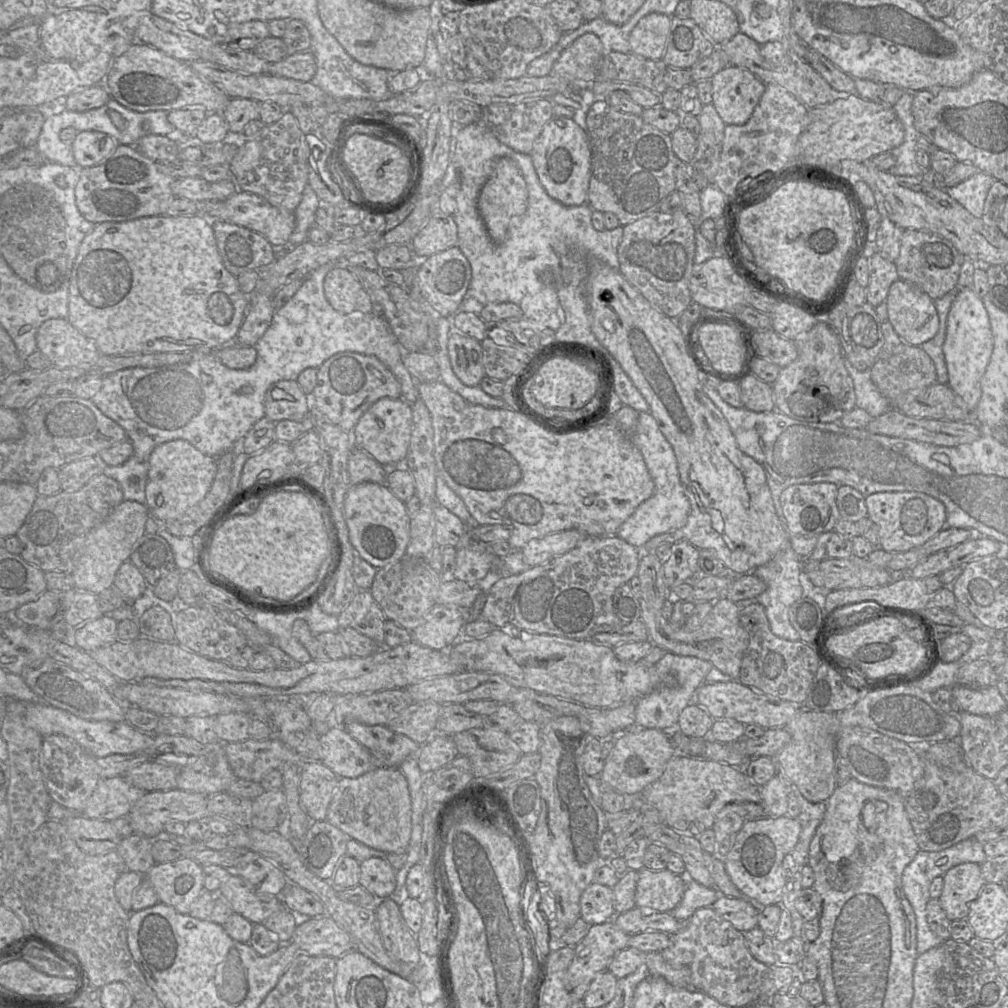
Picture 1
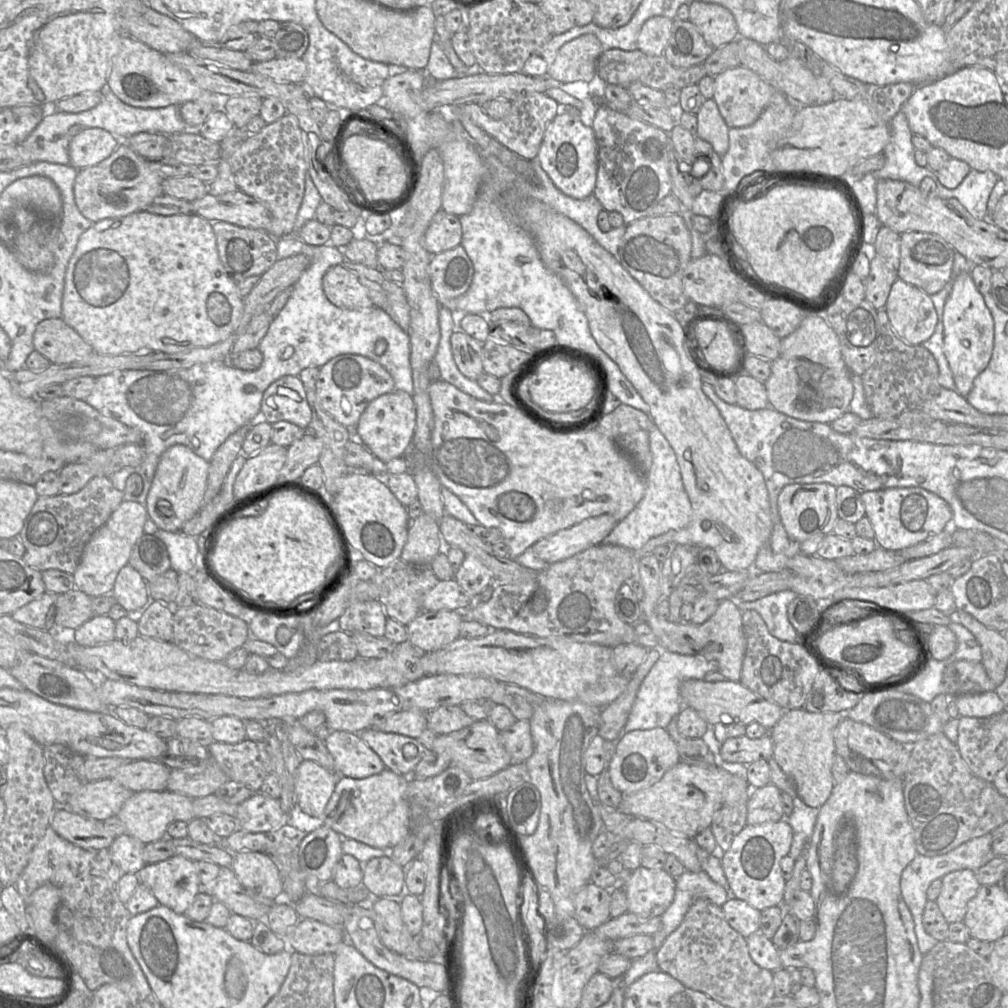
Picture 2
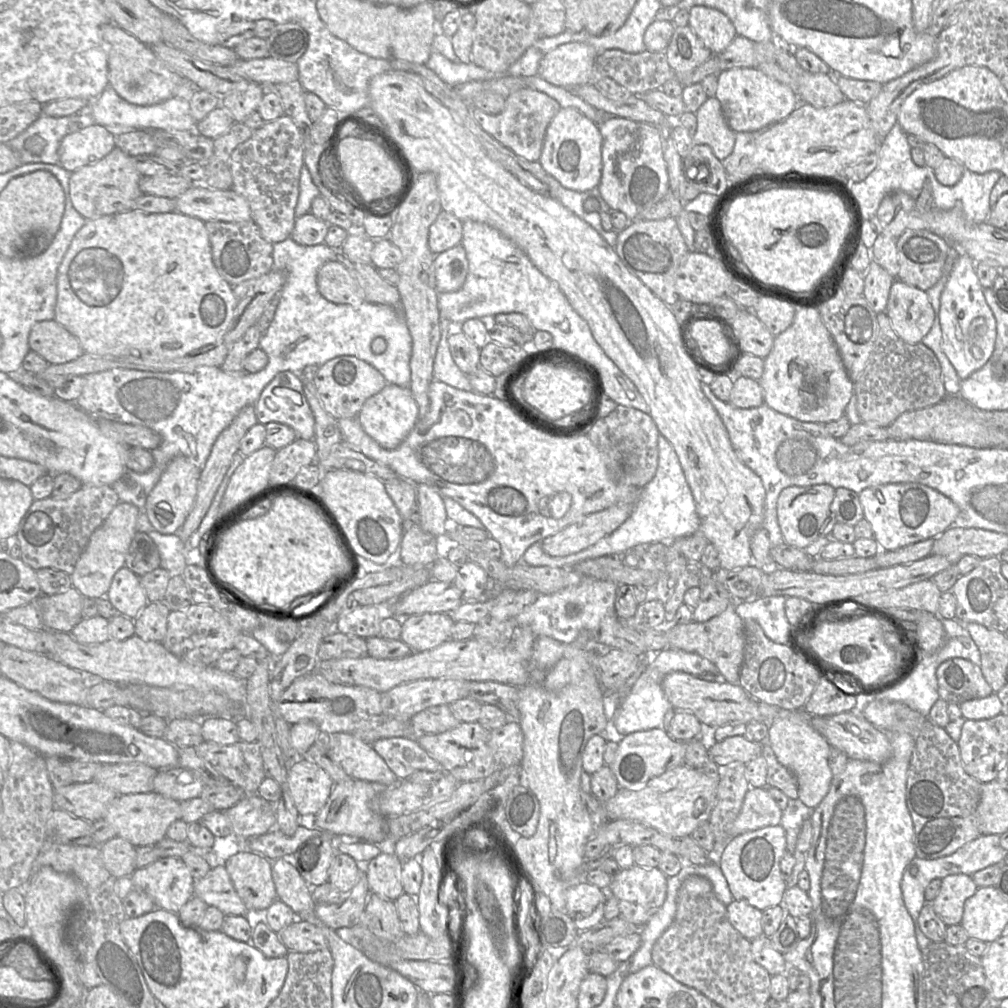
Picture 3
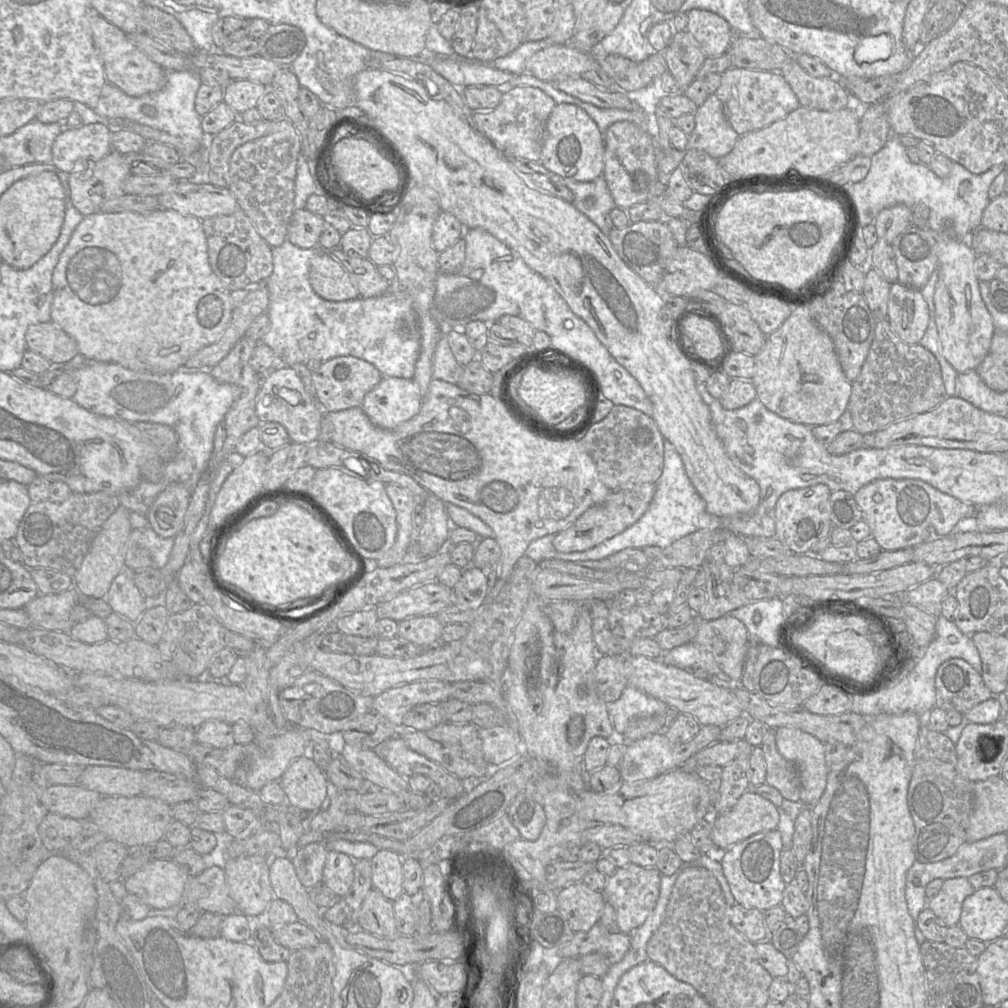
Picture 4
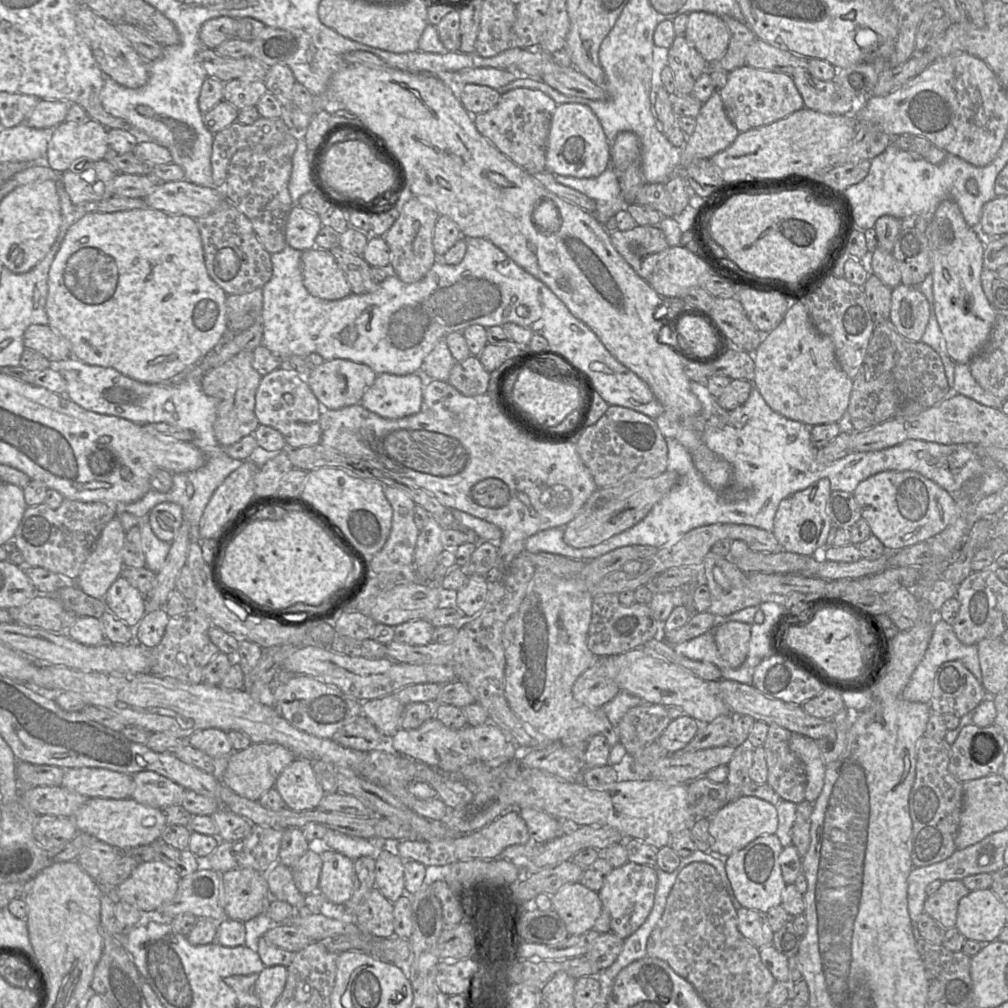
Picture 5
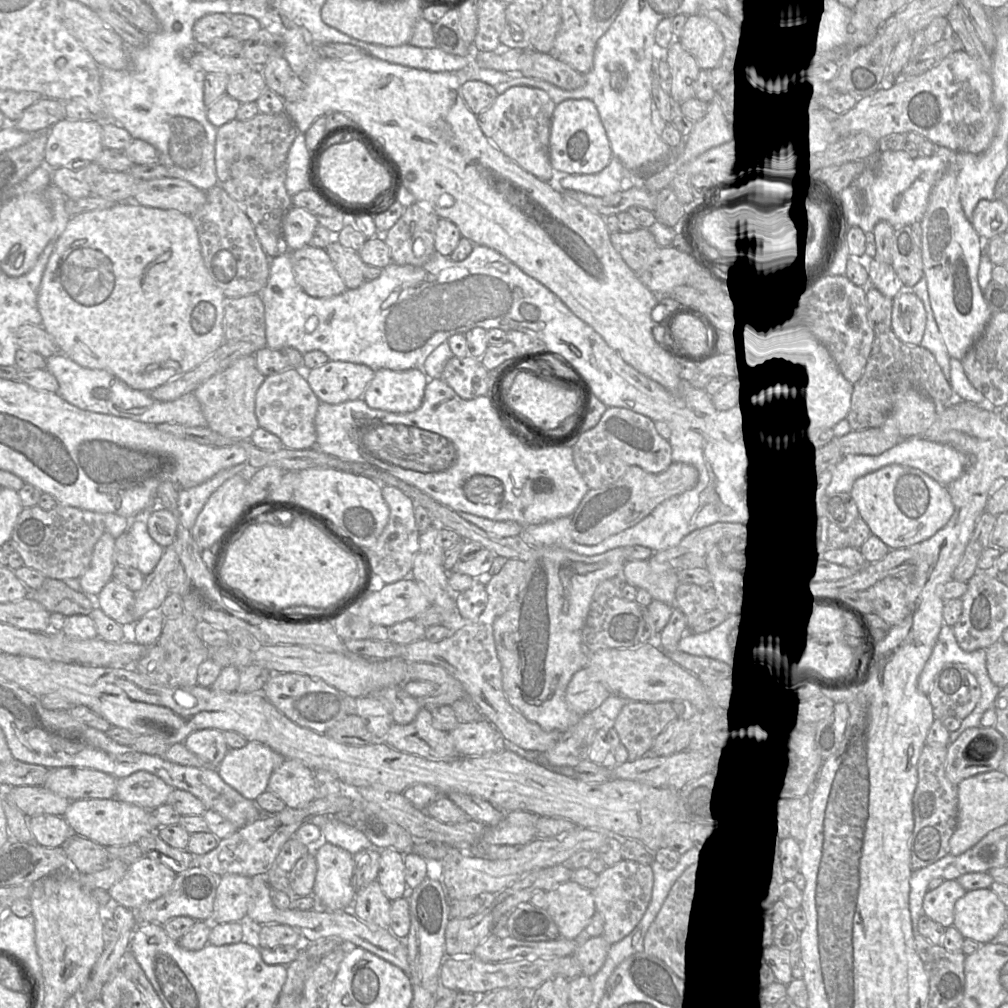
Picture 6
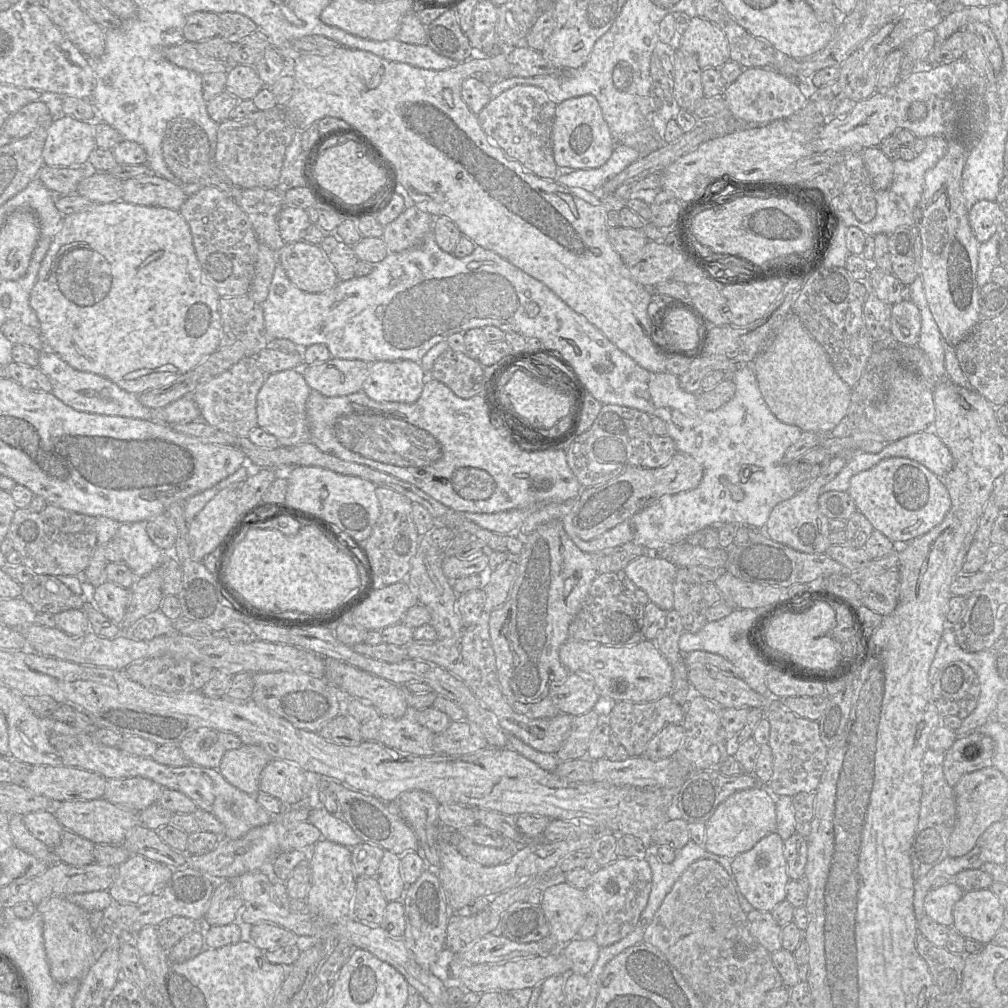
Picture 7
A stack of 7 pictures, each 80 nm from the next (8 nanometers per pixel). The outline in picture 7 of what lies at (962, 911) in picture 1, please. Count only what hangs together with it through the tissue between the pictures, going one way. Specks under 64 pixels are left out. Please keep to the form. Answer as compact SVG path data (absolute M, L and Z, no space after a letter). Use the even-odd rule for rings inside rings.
M955 882L931 889L924 899L924 911L931 919L946 927L953 926L953 907L963 897L964 891Z

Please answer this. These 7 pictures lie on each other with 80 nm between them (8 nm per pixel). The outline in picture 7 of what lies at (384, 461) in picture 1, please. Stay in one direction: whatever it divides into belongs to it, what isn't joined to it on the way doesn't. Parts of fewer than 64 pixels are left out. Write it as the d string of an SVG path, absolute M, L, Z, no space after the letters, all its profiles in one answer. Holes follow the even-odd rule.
M411 360L369 363L363 390L377 402L414 403L430 376L419 362Z

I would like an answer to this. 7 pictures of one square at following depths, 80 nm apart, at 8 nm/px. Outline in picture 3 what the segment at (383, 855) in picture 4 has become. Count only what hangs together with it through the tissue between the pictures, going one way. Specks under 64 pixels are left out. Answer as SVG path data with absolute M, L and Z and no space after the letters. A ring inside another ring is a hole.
M383 850L362 867L371 893L395 901L404 893L402 863L391 850Z

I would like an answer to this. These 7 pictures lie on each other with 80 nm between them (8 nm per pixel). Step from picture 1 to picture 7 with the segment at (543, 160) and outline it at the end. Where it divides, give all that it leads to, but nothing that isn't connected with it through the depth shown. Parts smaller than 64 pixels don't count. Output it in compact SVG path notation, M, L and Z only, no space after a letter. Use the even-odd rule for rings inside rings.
M592 95L574 97L556 106L552 148L558 167L568 167L573 170L594 169L608 161L614 150L614 140L595 97Z

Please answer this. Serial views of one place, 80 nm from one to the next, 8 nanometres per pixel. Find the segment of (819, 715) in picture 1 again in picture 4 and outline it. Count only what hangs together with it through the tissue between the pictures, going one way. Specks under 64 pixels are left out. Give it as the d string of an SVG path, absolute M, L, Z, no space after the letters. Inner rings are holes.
M792 727L775 729L779 753L798 769L800 801L805 807L815 805L825 791L828 768L825 763L824 743L813 735Z

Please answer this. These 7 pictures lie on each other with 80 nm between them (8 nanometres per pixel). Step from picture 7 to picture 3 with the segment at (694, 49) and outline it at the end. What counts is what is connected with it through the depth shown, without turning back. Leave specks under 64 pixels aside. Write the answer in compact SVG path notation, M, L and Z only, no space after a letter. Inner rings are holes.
M696 5L689 13L688 26L713 55L723 52L737 35L730 19L717 9Z

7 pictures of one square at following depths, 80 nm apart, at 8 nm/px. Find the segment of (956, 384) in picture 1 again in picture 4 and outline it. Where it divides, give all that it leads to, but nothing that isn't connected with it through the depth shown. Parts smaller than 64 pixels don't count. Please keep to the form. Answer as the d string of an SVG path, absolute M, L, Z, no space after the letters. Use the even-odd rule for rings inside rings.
M942 234L937 236L937 256L939 276L934 291L934 306L940 349L944 358L958 373L965 373L975 370L989 352L995 326L980 294L980 281L975 273L977 254L970 243Z

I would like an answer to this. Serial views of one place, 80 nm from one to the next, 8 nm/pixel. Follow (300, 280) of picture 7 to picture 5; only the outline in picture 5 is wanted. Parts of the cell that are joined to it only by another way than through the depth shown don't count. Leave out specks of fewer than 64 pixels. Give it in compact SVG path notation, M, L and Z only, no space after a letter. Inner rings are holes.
M314 246L301 254L303 284L320 299L339 300L352 293L350 285L330 250Z

